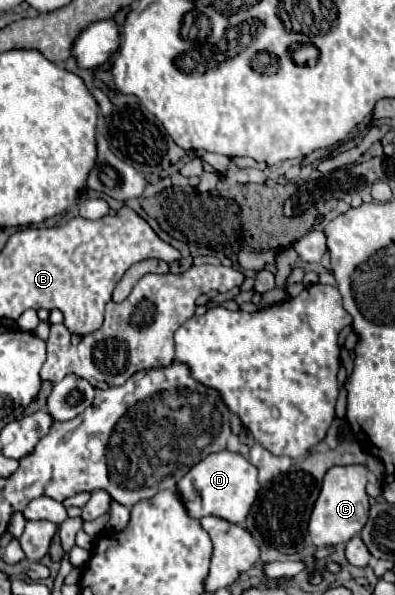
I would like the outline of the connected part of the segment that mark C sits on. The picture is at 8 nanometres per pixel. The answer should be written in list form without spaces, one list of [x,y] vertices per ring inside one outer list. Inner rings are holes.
[[[335,465],[323,477],[323,487],[319,491],[319,499],[311,511],[309,519],[309,537],[315,547],[339,545],[359,535],[369,516],[369,496],[365,493],[367,475],[363,465]]]

